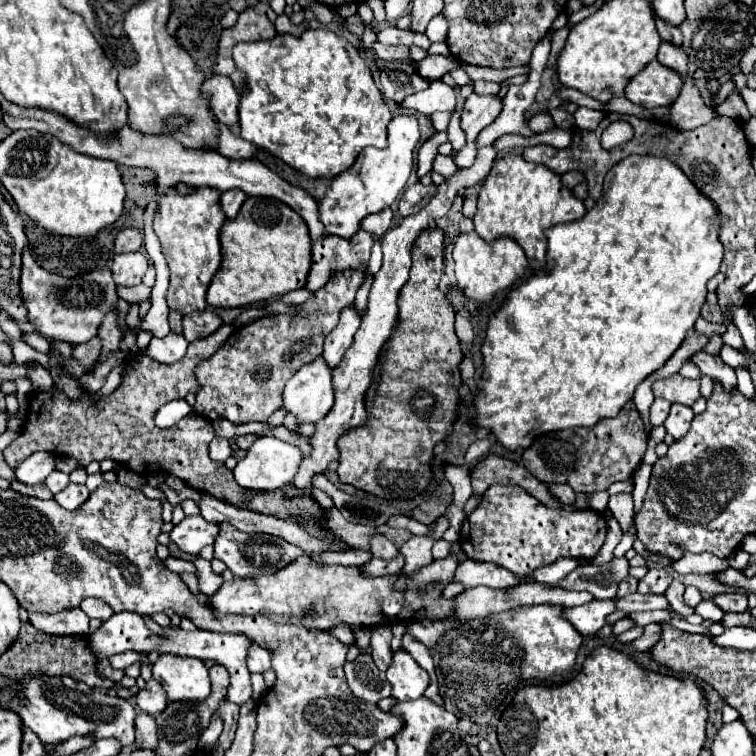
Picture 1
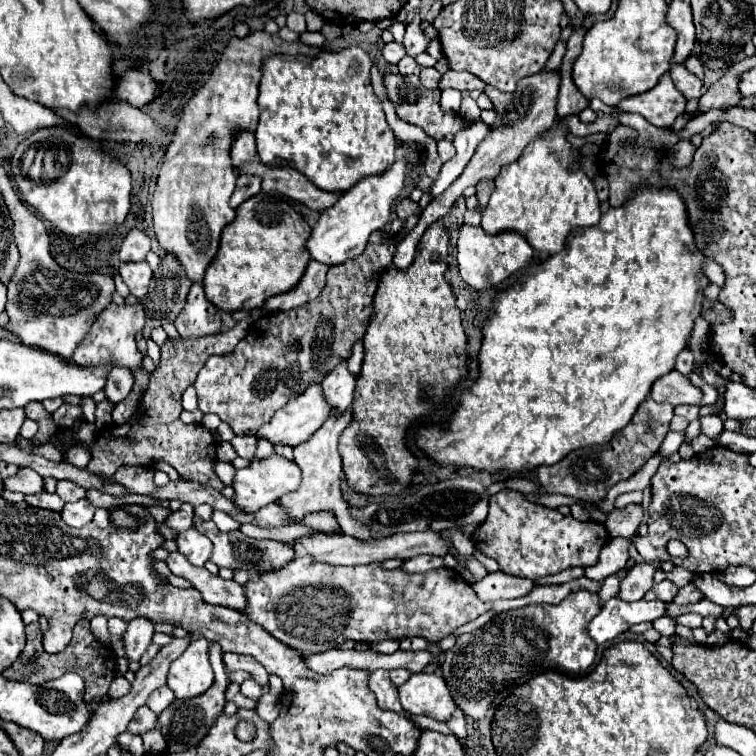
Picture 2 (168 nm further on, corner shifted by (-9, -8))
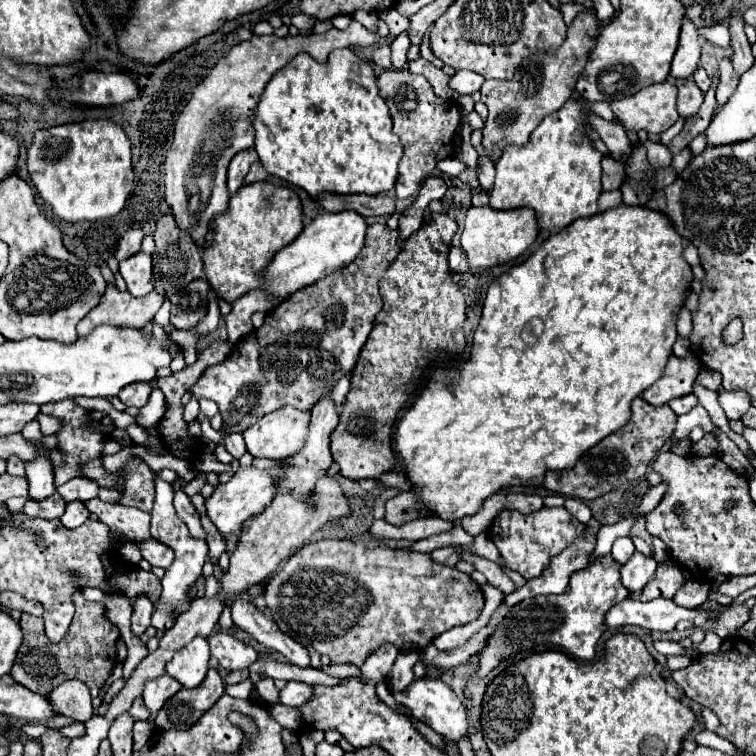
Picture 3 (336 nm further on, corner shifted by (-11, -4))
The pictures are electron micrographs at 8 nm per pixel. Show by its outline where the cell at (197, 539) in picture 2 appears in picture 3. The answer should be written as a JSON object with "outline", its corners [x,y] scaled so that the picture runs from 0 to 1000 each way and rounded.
{"outline":[[[205,626],[205,668],[202,668],[202,676],[200,676],[200,708],[218,718],[221,724],[226,724],[231,729],[231,742],[226,745],[226,750],[218,753],[218,763],[213,766],[213,774],[216,774],[216,782],[210,787],[210,795],[205,798],[205,806],[202,806],[202,819],[200,819],[200,827],[210,835],[221,835],[229,829],[231,819],[245,811],[250,803],[253,803],[253,776],[258,774],[261,763],[266,761],[266,753],[269,753],[269,745],[276,739],[274,734],[274,718],[266,716],[266,713],[258,713],[253,710],[253,705],[247,705],[247,697],[242,694],[242,689],[237,689],[237,684],[231,684],[231,673],[229,671],[230,648],[226,640],[218,639],[210,626]]]}

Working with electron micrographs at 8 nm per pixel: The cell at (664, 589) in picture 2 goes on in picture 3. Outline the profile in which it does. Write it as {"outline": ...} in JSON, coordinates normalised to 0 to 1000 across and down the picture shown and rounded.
{"outline":[[[885,742],[872,745],[872,750],[866,755],[866,763],[848,782],[845,792],[848,795],[864,795],[869,790],[890,792],[890,787],[901,779],[903,771],[906,771],[906,755],[898,747],[885,745]]]}

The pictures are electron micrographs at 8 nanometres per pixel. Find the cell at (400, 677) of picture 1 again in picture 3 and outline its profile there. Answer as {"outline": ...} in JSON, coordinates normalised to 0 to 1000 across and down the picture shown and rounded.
{"outline":[[[552,898],[546,901],[546,906],[533,914],[520,919],[522,927],[538,933],[546,943],[546,948],[552,948],[554,954],[562,954],[575,970],[586,972],[594,980],[607,980],[612,975],[618,975],[618,948],[615,948],[615,935],[607,927],[607,922],[597,914],[597,909],[591,903],[586,903],[583,898]]]}

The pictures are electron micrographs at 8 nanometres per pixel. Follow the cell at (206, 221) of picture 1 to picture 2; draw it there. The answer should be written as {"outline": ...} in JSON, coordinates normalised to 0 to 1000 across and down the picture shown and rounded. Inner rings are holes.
{"outline":[[[335,41],[321,52],[306,49],[279,104],[245,139],[210,226],[202,258],[202,303],[210,327],[239,348],[255,374],[269,374],[271,358],[290,332],[292,306],[311,290],[303,263],[313,234],[308,229],[303,197],[313,171],[337,173],[340,168],[345,81],[364,70],[419,73],[422,67],[422,62],[409,62],[398,54],[380,57],[369,46],[356,46],[353,41]],[[276,179],[287,179],[287,187],[274,189]]]}

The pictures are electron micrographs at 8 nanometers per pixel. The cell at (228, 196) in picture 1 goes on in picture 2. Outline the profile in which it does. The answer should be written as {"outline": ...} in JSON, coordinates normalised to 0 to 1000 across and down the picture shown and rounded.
{"outline":[[[316,231],[316,234],[313,234],[311,255],[308,255],[308,261],[306,261],[306,271],[308,271],[308,276],[313,276],[319,269],[324,269],[329,261],[340,258],[343,253],[345,253],[345,234]]]}

